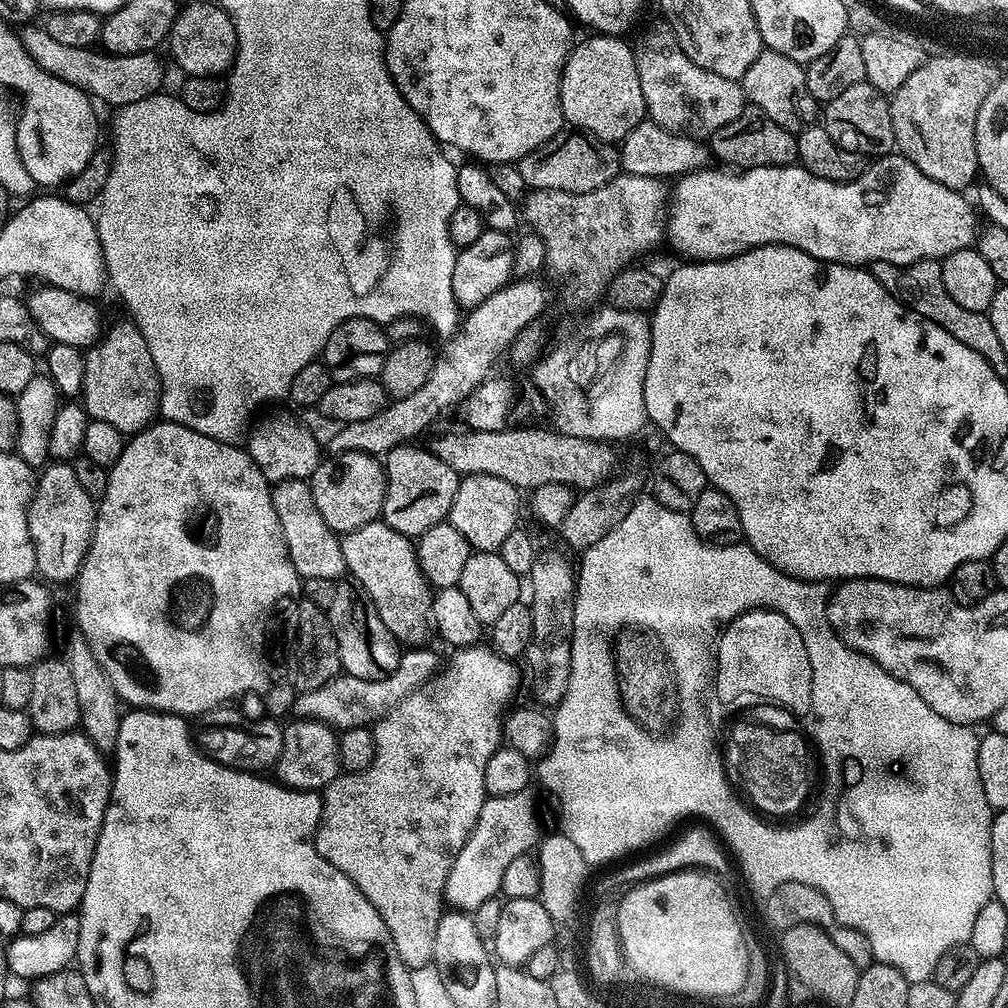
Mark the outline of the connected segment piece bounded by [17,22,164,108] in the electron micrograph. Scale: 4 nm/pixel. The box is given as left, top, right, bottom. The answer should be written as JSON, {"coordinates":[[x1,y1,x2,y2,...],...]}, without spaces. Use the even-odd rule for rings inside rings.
{"coordinates":[[34,22,21,25,17,36,30,58,37,62,42,70,54,74,70,85,78,86,93,99,99,98,110,108,129,105,142,98,155,95,164,78,164,70,157,53,139,52,134,55,105,54,92,48,61,45,45,29]]}

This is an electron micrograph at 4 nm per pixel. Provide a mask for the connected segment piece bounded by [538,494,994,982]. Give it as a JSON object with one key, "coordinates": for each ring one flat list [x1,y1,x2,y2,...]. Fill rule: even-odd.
{"coordinates":[[644,494,633,503,630,514,626,514,626,518,620,525,610,534,606,534,606,538,602,538,600,544,700,544,696,550,690,550,684,558,684,568,670,568,666,572,666,580,662,576,660,586,632,586,628,582,628,556,620,556,620,554,596,554,598,562,606,562,608,566,608,590,576,590,576,601,574,602,574,630,572,631,572,669,570,670,570,678,568,679,568,689,566,694,560,699,560,703,555,705,554,715,552,716,552,747,548,749,546,755,539,761,538,764,538,780,541,780,550,791,556,795,556,800,560,803,560,826,559,831,566,836,577,839,582,849,582,854,585,856,585,862,589,866,595,864,608,864,612,859,617,859,618,854,623,849,629,849,633,854,639,853,639,848,647,846,651,840,656,840,675,820,680,820,683,816,705,816,722,835,728,839,728,844,732,847,732,852,736,855,736,860,740,863,740,868,744,871,744,876,748,879,748,884,754,891,760,895,760,898,767,898,775,888,782,886,786,882,802,882,806,886,816,888,820,891,821,897,832,907,835,923,845,924,854,930,858,930,862,934,866,934,866,938,872,947,873,957,881,964,889,964,902,972,909,982,928,982,931,981,932,971,934,966,938,964,938,958,946,950,950,950,959,944,968,943,970,938,970,930,974,930,974,918,978,918,978,910,982,910,982,906,986,906,986,902,993,899,994,893,992,890,992,818,994,810,986,802,986,793,982,791,982,778,978,778,978,746,980,741,977,733,969,725,955,724,946,718,942,718,942,714,934,714,934,710,930,710,930,706,926,706,926,702,922,702,922,698,918,698,918,690,914,690,914,686,906,686,906,682,902,682,898,678,894,678,886,670,882,670,882,666,878,666,878,662,874,662,866,654,855,652,852,648,847,648,834,635,831,628,826,626,826,592,824,592,817,583,810,580,799,580,794,578,796,584,796,600,788,600,788,592,780,592,780,590,790,590,790,576,785,572,779,572,770,562,766,562,760,557,747,542,738,544,710,544,708,541,696,533,692,525,692,517,686,512,675,512,666,506,659,504,651,495],[724,612,736,612,736,617,729,622,724,628],[625,630,643,630,645,633,658,637,660,640,712,640,714,645,710,650,710,669,708,680,700,686,700,696,690,694,690,692,680,692,674,696,674,700,666,700,664,694,640,694,640,690,614,690,614,684,610,678,615,678,616,670,610,670,610,658,602,660,602,650,606,648,614,648,614,641,617,636,621,635],[792,688,808,688,808,696,804,692,800,692,796,696,796,692]]}

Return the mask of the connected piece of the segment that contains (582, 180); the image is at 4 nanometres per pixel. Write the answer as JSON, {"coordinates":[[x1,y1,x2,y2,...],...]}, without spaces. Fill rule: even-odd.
{"coordinates":[[562,130,550,142,530,150,518,161,525,189,538,192,589,192,606,186,621,175,620,154,615,143,589,132]]}

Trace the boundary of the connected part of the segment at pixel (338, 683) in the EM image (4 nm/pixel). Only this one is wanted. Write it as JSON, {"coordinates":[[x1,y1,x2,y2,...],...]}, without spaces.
{"coordinates":[[416,646,405,651,400,658,398,670,381,680,363,680,347,674,334,677,318,690,300,692,292,704,292,716,302,720,316,720,333,730,366,728,375,725,398,702,402,702,416,688,428,683,437,671,436,656,431,647]]}

